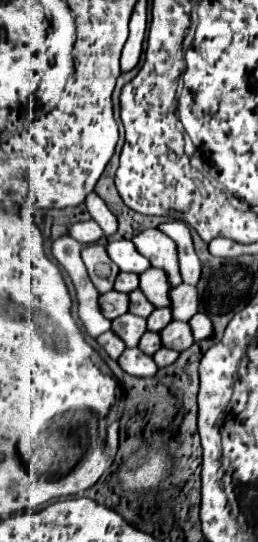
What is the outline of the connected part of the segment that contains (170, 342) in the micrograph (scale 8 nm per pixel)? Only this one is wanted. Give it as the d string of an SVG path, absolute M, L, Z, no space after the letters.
M172 321L164 331L160 331L160 337L162 337L164 347L176 349L176 351L184 351L194 343L190 325L182 321Z

